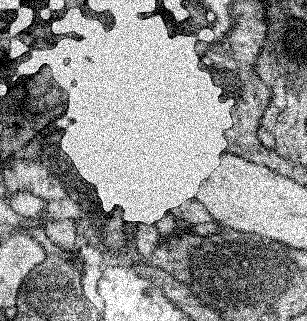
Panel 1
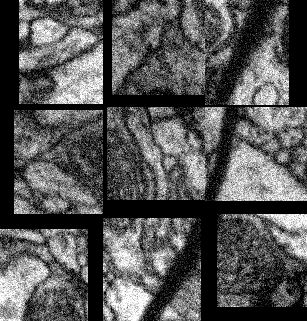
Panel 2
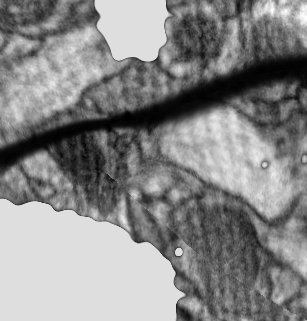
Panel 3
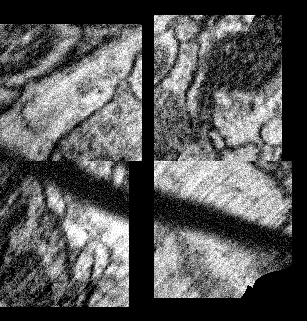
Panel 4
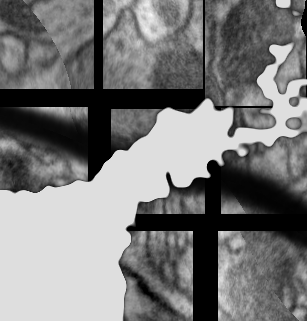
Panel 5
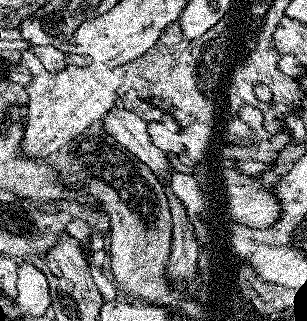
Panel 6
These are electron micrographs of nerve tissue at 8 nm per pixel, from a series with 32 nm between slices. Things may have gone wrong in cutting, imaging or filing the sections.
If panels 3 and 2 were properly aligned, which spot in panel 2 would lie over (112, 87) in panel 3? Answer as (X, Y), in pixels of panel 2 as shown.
(150, 68)

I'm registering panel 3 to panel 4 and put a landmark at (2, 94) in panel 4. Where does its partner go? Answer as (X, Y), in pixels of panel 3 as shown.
(20, 41)

